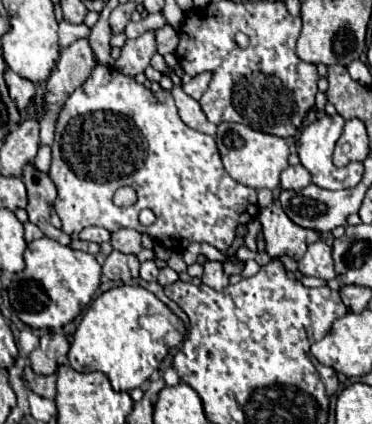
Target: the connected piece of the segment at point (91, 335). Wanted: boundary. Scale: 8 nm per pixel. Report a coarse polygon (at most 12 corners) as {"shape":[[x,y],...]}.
{"shape":[[115,287],[85,311],[67,353],[75,371],[131,391],[169,347],[139,319],[179,319],[143,287]]}

